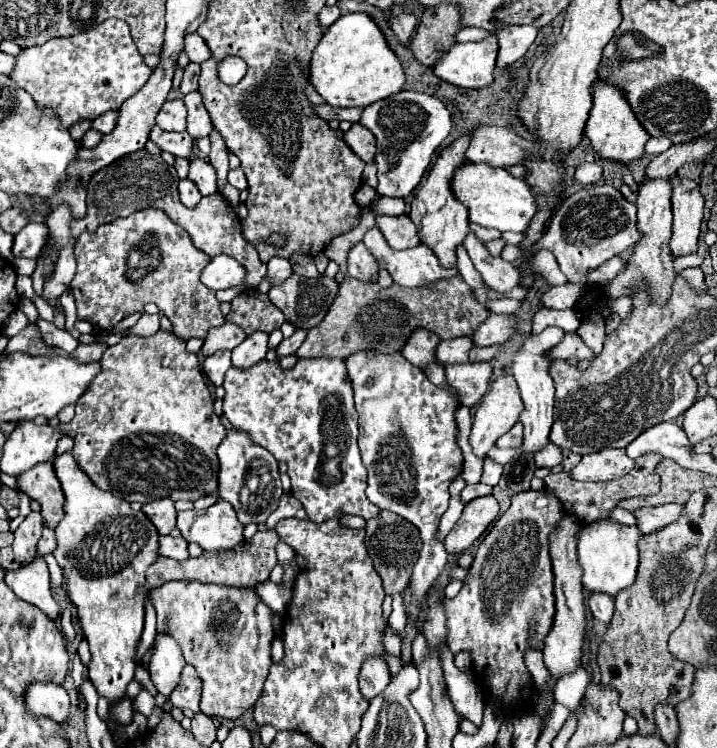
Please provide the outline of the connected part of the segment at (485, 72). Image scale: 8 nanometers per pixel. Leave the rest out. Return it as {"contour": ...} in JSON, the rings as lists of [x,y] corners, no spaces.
{"contour":[[[491,33],[483,41],[455,43],[435,65],[433,73],[443,81],[449,81],[465,89],[481,89],[493,83],[497,37]]]}

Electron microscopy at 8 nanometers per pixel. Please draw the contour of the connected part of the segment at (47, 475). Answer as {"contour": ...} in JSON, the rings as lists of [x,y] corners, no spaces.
{"contour":[[[51,461],[39,463],[37,467],[21,473],[17,477],[17,489],[29,499],[41,503],[41,515],[45,523],[55,529],[63,517],[63,491],[53,473]]]}

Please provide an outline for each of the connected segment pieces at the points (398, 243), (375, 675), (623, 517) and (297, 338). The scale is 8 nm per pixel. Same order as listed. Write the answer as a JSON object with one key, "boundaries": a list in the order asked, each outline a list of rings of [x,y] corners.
{"boundaries":[[[[381,215],[377,219],[377,227],[381,229],[383,237],[387,239],[387,243],[393,249],[409,249],[421,243],[417,235],[417,227],[413,225],[413,221],[407,215],[399,215],[399,217]]],[[[371,657],[363,663],[359,673],[359,691],[365,699],[377,697],[389,685],[389,669],[381,657]]],[[[619,507],[613,509],[611,519],[615,519],[621,525],[635,525],[635,517],[631,515],[631,511],[625,511],[625,509],[619,509]]],[[[295,329],[295,333],[289,339],[283,339],[281,345],[277,347],[277,357],[293,355],[301,347],[301,343],[305,341],[305,337],[307,337],[307,331],[305,329]]]]}

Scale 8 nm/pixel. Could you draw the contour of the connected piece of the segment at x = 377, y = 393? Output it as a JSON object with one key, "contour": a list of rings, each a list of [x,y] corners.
{"contour":[[[357,351],[345,359],[345,365],[347,365],[347,377],[353,385],[355,407],[359,413],[359,449],[363,455],[363,465],[369,473],[367,497],[379,509],[387,509],[401,515],[421,531],[423,549],[419,561],[413,567],[409,587],[403,589],[401,593],[405,603],[405,613],[415,625],[423,609],[423,597],[437,581],[437,577],[441,575],[447,563],[445,547],[441,541],[435,539],[435,531],[441,515],[449,505],[449,483],[463,471],[463,455],[461,455],[461,447],[457,445],[457,421],[455,421],[459,403],[451,395],[447,395],[445,389],[433,385],[419,367],[413,367],[399,353],[381,355],[375,351]]]}

